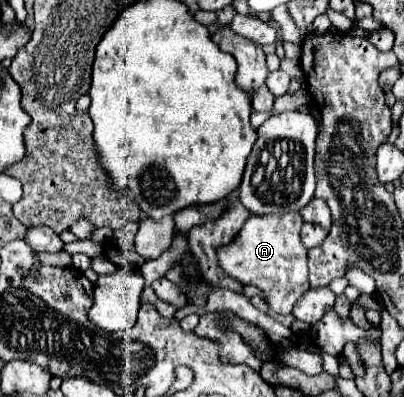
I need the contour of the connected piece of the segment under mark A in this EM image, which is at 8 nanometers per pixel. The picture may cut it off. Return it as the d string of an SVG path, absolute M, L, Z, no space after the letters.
M300 213L284 215L250 215L236 239L228 247L220 247L220 267L242 285L254 285L266 293L270 309L280 315L290 315L298 297L310 289L308 285L308 257L300 241L302 217Z

